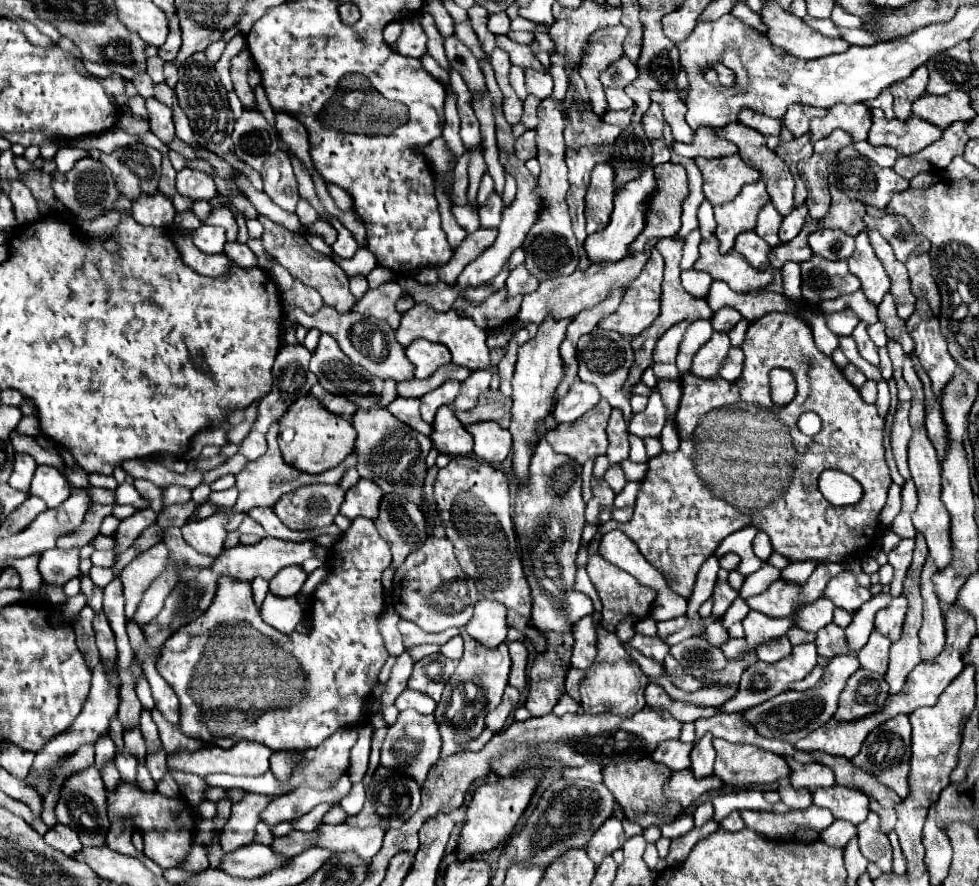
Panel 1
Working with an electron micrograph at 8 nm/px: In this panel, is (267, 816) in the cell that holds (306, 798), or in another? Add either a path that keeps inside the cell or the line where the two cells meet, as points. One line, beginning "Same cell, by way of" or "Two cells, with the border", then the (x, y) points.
Same cell, by way of (287, 807)

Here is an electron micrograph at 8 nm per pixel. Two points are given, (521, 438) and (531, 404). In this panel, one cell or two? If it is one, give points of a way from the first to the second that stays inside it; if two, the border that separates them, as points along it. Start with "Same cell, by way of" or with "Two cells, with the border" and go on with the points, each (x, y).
Same cell, by way of (521, 414)

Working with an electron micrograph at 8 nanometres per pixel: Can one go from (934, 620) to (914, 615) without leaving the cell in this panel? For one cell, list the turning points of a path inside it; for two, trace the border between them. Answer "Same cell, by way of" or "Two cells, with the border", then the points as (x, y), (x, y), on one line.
Two cells, with the border (922, 662), (920, 640), (918, 637), (920, 627), (922, 627), (924, 611), (921, 574), (929, 554)

